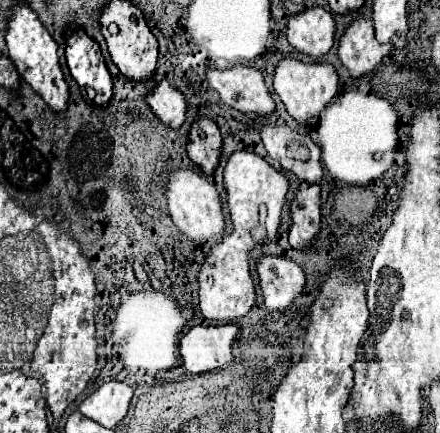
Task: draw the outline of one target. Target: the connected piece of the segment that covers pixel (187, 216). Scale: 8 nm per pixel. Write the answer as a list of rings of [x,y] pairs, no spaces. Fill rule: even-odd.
[[[177,167],[169,171],[167,183],[165,183],[165,199],[167,199],[167,209],[173,223],[193,243],[205,243],[211,237],[223,233],[225,223],[223,223],[219,193],[201,173],[193,171],[191,167]]]

